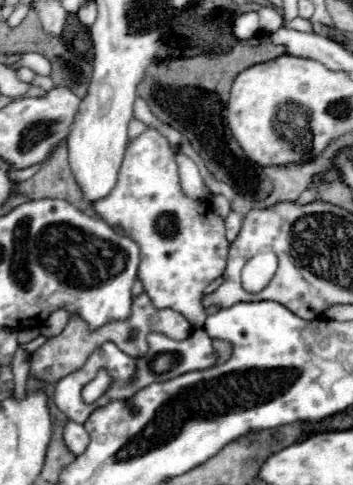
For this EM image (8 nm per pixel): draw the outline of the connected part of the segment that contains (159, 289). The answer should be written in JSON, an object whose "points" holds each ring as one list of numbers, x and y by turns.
{"points":[[146,128,140,136,128,140,128,146,126,146,126,154,124,154,124,162,122,162,122,170,118,174,118,182,114,186,114,190,106,196,106,198,100,198,98,202,92,202,92,208,96,210,96,214,106,220,112,228,122,228,126,236,130,236,138,248,140,248,140,266,138,266,138,280,142,282,144,286,144,292,150,296,150,300,154,302,154,306,158,308,170,308,170,310,176,310,180,314,184,314,188,318,188,322,194,326,194,328,202,328,204,326,204,320,206,320,206,310,202,306,202,294,206,290,206,286,216,280,218,276,224,274,224,268,226,268,226,256,228,256,228,240,226,240,226,230,224,230,224,220,212,210,212,204,210,202,198,202,194,198,188,198,182,188,180,188,180,178,178,178,178,166,176,166,176,152,170,150,170,142,166,142,166,138,162,138,162,134,158,134,158,130,150,130]]}

